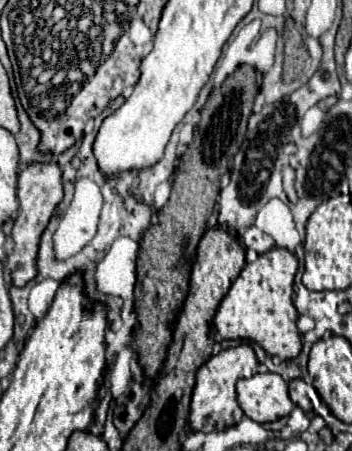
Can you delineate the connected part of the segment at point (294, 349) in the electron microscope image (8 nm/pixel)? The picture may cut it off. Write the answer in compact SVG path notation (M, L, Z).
M272 248L246 264L240 276L232 282L228 294L220 302L214 316L214 326L226 340L254 340L266 354L282 360L292 360L302 350L302 334L296 328L298 312L292 302L292 284L298 270L296 256L286 248Z

